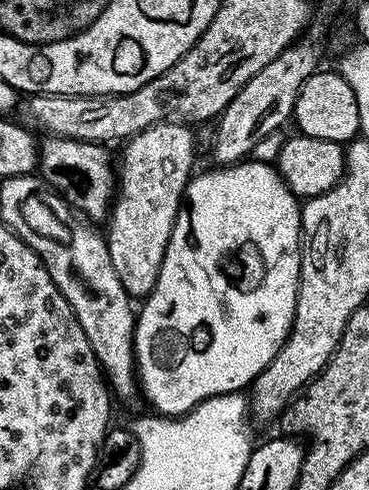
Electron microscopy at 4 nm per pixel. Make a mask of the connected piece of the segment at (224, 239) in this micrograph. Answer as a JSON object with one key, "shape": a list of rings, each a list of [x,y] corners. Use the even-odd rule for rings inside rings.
{"shape":[[[246,159],[236,165],[212,167],[206,173],[198,172],[190,176],[185,186],[185,196],[181,210],[177,212],[175,227],[171,231],[171,239],[167,243],[167,251],[163,255],[163,267],[159,271],[159,279],[155,287],[144,298],[142,307],[135,317],[133,327],[133,353],[137,356],[137,379],[140,392],[154,405],[158,414],[170,419],[190,413],[201,401],[211,399],[215,395],[236,393],[252,386],[253,381],[269,366],[271,359],[283,347],[287,335],[293,326],[295,303],[299,291],[299,275],[301,274],[301,205],[299,198],[287,187],[287,183],[272,164],[264,165],[261,161]]]}

